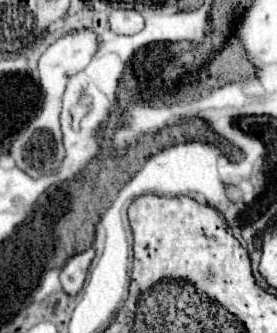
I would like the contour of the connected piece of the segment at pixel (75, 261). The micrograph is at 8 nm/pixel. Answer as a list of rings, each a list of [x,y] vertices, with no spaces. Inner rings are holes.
[[[88,249],[88,251],[78,253],[72,259],[68,259],[68,263],[60,269],[62,287],[70,297],[74,297],[82,289],[84,279],[86,279],[86,271],[88,271],[92,259],[94,259],[94,249]]]

